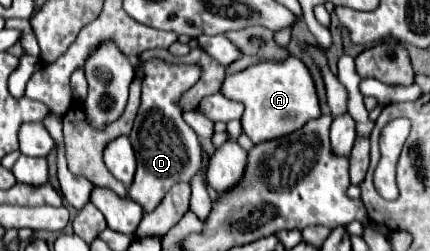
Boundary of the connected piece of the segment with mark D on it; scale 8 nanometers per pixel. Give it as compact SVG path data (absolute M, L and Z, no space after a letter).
M160 58L132 60L134 70L142 74L142 98L140 110L130 132L130 142L136 152L138 170L128 192L132 200L144 206L144 212L152 212L154 206L166 196L166 192L180 180L190 180L202 166L202 148L196 132L184 122L178 106L182 94L190 90L202 76L198 64L170 64Z

